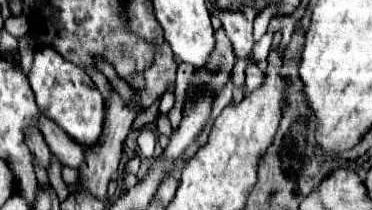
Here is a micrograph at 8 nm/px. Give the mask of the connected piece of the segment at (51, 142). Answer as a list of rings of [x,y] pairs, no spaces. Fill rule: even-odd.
[[[41,115],[41,129],[39,131],[43,133],[53,155],[57,155],[63,165],[69,165],[75,169],[83,165],[83,157],[85,157],[83,147],[77,145],[77,141],[73,141],[61,127],[57,127],[53,121],[49,121],[49,117]]]

